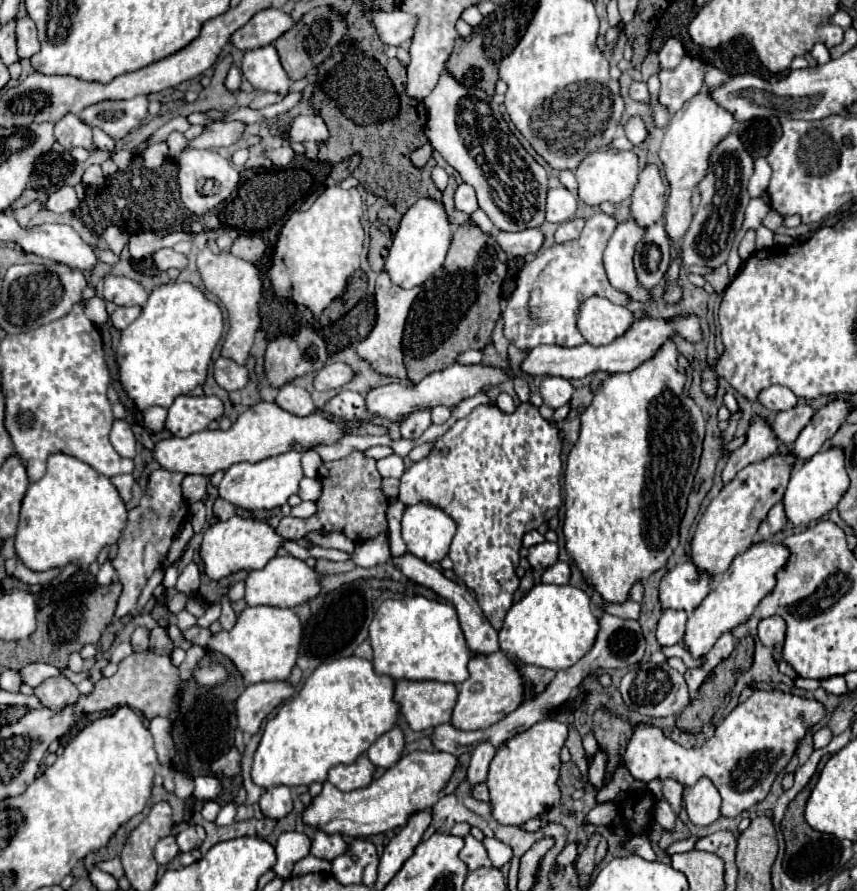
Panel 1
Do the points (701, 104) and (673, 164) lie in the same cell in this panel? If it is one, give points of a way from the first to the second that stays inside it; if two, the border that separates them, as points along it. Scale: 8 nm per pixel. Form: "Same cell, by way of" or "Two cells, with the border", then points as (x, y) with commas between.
Same cell, by way of (694, 136)

